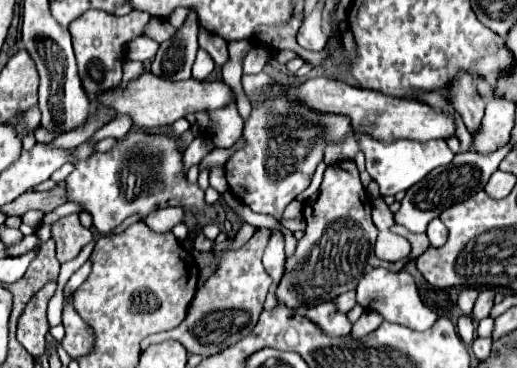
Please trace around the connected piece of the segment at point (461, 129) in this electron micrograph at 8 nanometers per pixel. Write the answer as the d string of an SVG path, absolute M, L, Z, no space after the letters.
M454 113L456 115L456 125L458 125L458 139L460 139L460 143L462 143L462 147L460 147L460 151L472 151L472 135L466 131L466 127L464 127L464 123L460 121L460 115L458 113Z

